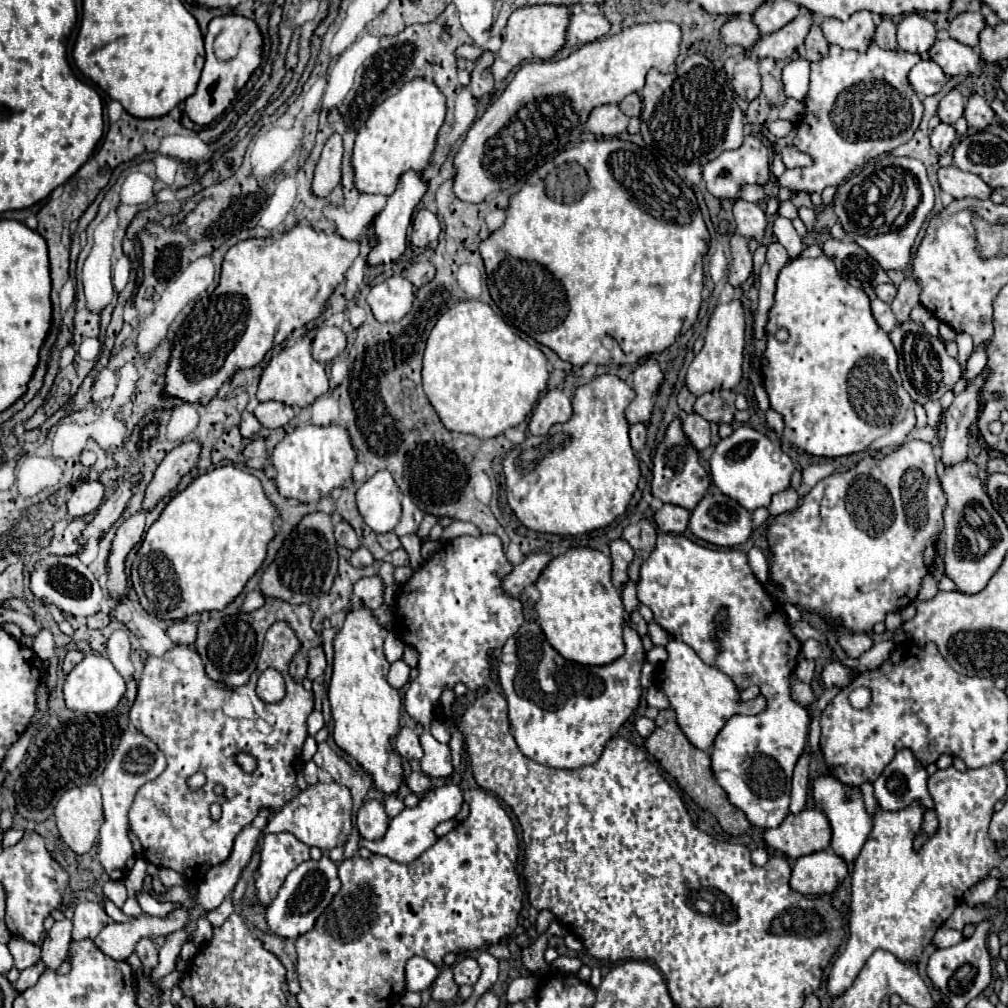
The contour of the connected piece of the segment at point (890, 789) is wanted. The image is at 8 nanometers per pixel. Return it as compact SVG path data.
M902 749L896 753L896 757L886 765L886 769L882 771L882 775L874 781L874 797L878 801L878 805L886 811L902 811L906 807L910 807L912 803L920 803L924 807L924 821L922 821L922 829L916 833L914 837L914 849L922 849L922 845L938 831L938 815L934 813L934 803L932 803L932 795L928 793L926 787L928 781L928 773L926 769L914 759L914 755L908 749Z

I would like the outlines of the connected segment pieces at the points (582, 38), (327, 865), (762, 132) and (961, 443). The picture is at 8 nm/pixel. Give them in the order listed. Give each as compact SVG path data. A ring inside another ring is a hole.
M574 13L568 29L568 45L580 47L604 37L610 31L610 21L604 15L590 15L590 13Z
M326 853L322 855L320 861L300 863L286 877L276 899L266 909L266 921L268 921L270 929L276 935L286 937L286 939L296 939L302 933L308 933L314 927L314 921L324 913L326 905L330 905L330 901L334 899L334 893L338 893L338 889L340 889L340 879L338 879L336 869L338 869L336 863L332 863ZM304 875L306 875L306 879L304 879Z
M750 125L742 147L738 147L734 151L724 151L720 157L706 163L702 175L704 175L708 191L718 199L736 199L744 185L766 185L770 181L768 145L766 145L768 139L776 141L776 137L768 131L766 125Z
M988 371L978 375L970 387L966 387L958 397L954 397L950 409L946 411L946 439L942 443L942 465L958 465L958 461L968 459L968 431L978 417L978 391L984 383Z

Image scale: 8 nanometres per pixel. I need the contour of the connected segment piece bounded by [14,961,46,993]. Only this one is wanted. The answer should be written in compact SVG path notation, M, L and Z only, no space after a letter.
M38 961L36 965L32 965L32 967L24 969L24 971L20 973L20 979L14 983L16 991L18 991L18 993L22 993L22 991L26 991L30 985L34 985L34 983L36 983L36 979L40 977L40 973L42 973L44 969L46 969L46 965L42 965L42 961Z

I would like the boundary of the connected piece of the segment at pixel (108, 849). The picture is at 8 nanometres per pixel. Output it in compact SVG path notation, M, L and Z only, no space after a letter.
M124 731L122 741L118 745L118 749L114 751L112 761L108 763L104 775L102 775L102 803L104 803L104 823L100 829L100 863L104 867L104 871L110 875L110 879L124 879L128 875L128 871L134 865L134 849L132 849L132 841L128 837L130 833L130 825L128 825L128 811L130 805L134 801L136 791L148 783L154 781L162 771L166 769L166 757L164 753L142 733L132 733L132 731Z

